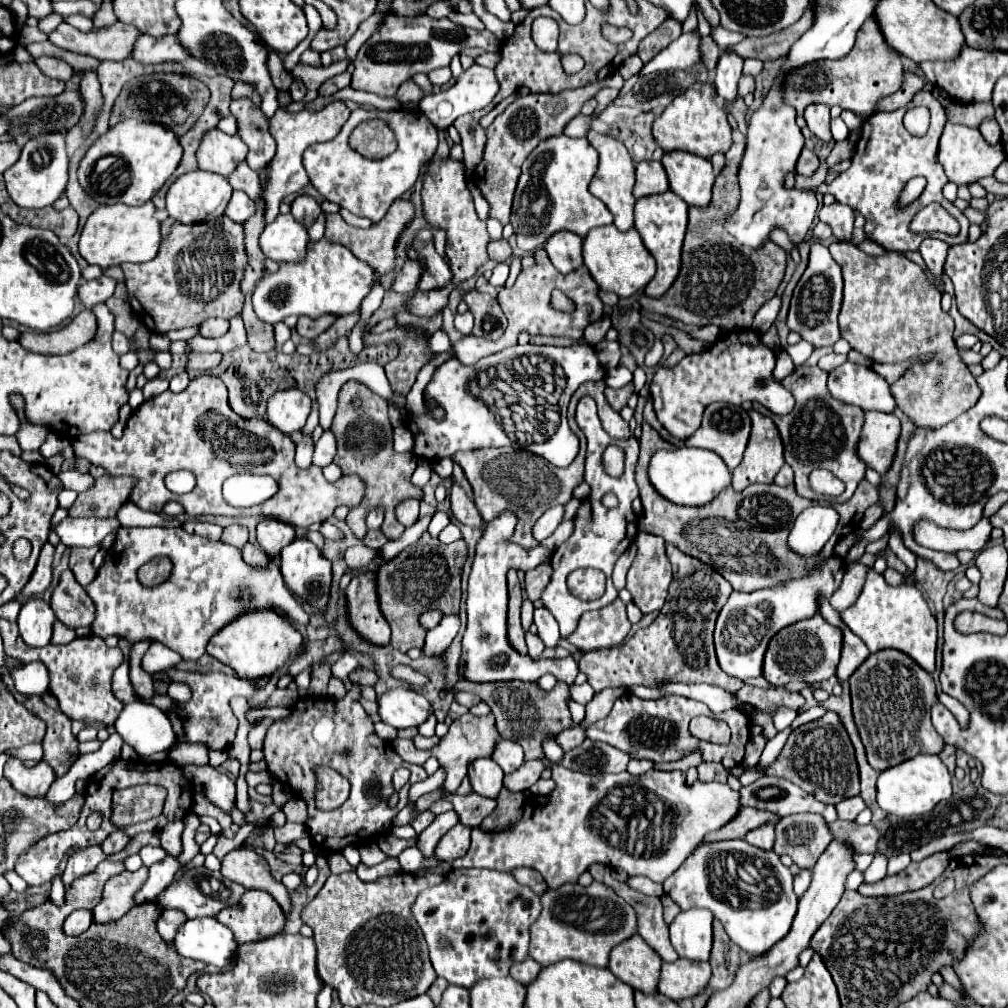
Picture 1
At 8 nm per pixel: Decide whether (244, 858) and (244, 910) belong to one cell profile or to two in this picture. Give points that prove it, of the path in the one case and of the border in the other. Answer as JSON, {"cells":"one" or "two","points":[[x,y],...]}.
{"cells":"two","points":[[246,890],[254,889],[270,893],[270,896],[273,896],[273,899],[277,901],[277,903],[281,906],[282,912],[285,912],[286,914]]}

